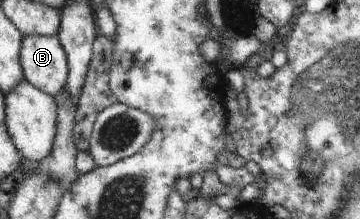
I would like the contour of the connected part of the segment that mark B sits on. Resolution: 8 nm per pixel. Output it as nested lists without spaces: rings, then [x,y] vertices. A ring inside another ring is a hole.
[[[57,35],[21,39],[20,65],[26,81],[53,98],[67,85],[67,55]]]

